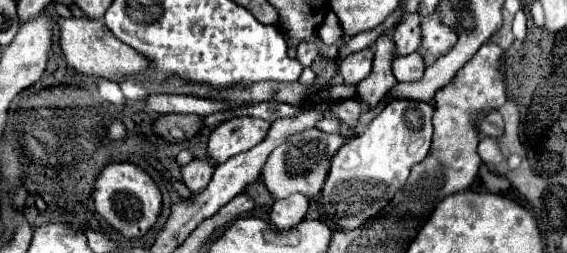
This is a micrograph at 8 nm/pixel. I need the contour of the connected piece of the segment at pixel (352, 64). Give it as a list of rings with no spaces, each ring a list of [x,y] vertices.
[[[365,47],[365,49],[345,57],[339,63],[339,73],[345,83],[357,85],[359,81],[363,81],[371,73],[371,67],[373,67],[373,49]]]

